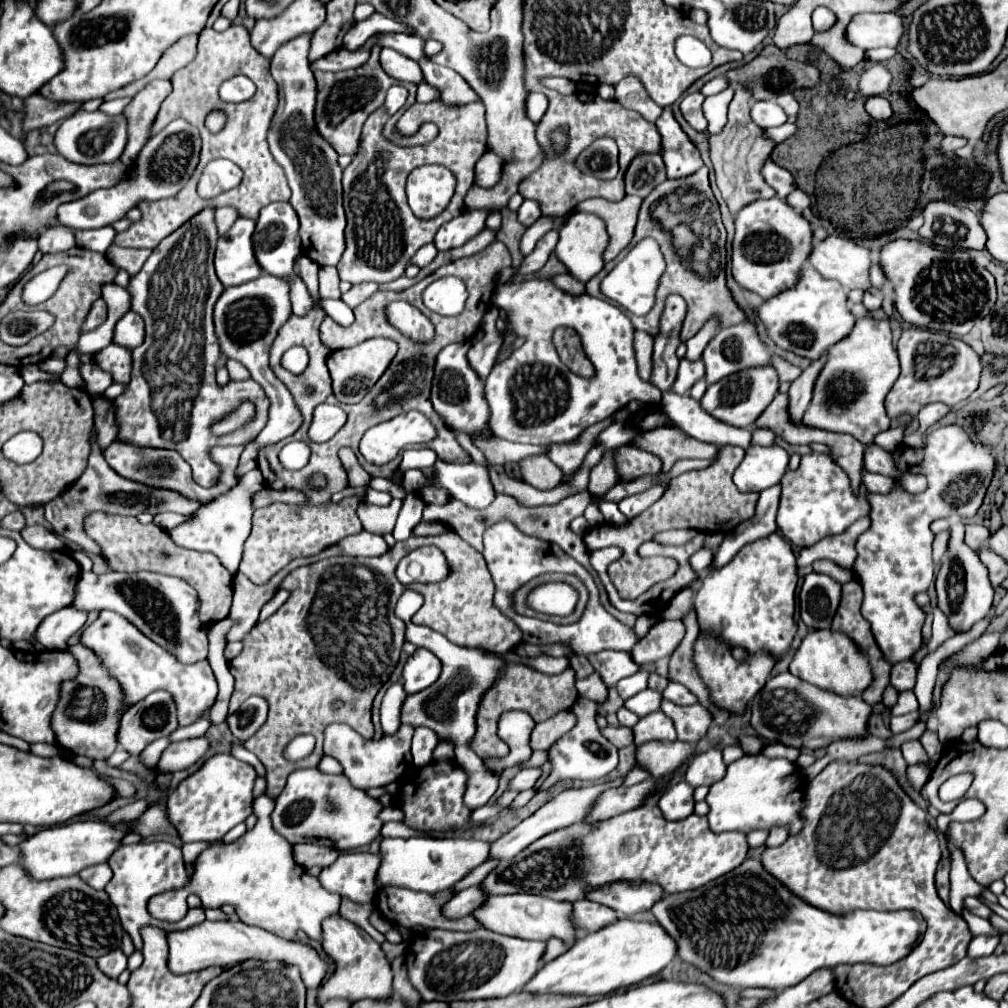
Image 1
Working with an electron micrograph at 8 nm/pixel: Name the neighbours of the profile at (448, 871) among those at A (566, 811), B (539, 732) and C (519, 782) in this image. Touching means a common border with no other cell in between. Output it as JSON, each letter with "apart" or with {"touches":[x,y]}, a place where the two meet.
{"A":{"touches":[489,850]},"B":"apart","C":"apart"}

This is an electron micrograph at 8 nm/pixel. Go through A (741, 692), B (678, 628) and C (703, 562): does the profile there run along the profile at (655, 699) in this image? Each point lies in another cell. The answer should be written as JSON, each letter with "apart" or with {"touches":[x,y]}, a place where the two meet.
{"A":"apart","B":"apart","C":"apart"}

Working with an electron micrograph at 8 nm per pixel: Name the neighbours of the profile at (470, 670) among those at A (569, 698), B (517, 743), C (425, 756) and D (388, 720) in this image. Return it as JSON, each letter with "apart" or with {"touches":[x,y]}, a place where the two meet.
{"A":{"touches":[477,712]},"B":{"touches":[486,766]},"C":{"touches":[431,729]},"D":{"touches":[401,709]}}

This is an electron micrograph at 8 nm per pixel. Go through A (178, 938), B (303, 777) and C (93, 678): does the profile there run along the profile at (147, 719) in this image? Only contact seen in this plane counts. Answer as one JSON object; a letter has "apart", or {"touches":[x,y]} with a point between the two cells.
{"A":"apart","B":"apart","C":{"touches":[119,726]}}

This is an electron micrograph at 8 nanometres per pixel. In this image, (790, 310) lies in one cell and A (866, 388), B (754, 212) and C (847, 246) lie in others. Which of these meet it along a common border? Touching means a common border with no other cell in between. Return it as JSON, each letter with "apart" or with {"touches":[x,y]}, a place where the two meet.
{"A":{"touches":[843,338]},"B":{"touches":[789,288]},"C":{"touches":[826,277]}}

